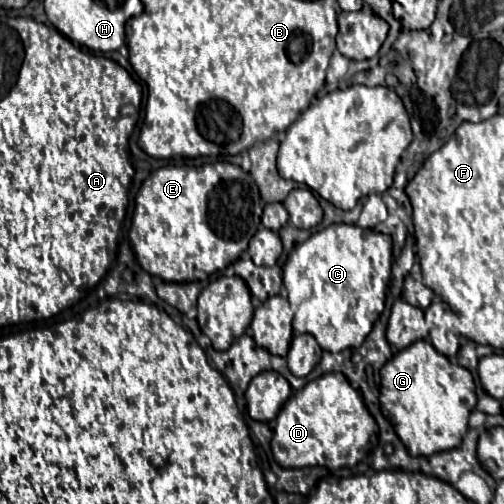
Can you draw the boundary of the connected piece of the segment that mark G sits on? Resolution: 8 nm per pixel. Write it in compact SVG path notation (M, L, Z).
M421 339L407 349L401 349L381 369L379 403L409 455L421 457L461 445L461 439L469 429L469 413L477 405L477 395L471 373L465 367L451 363L445 355L437 353L429 341Z

